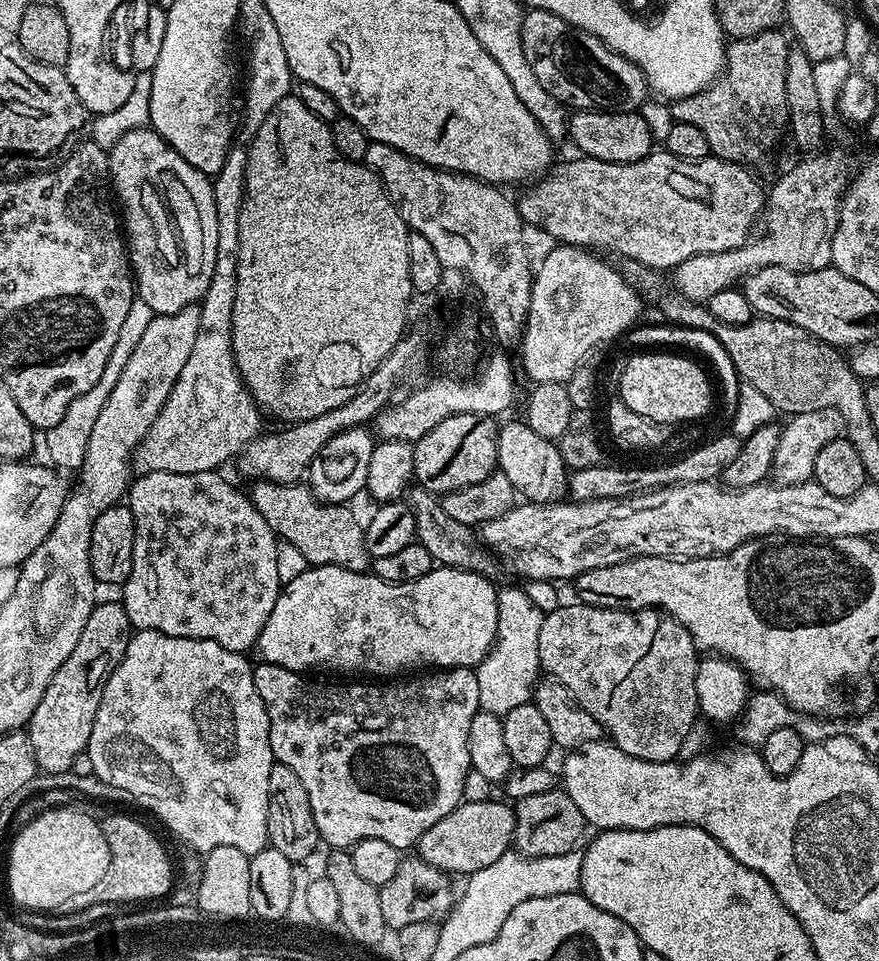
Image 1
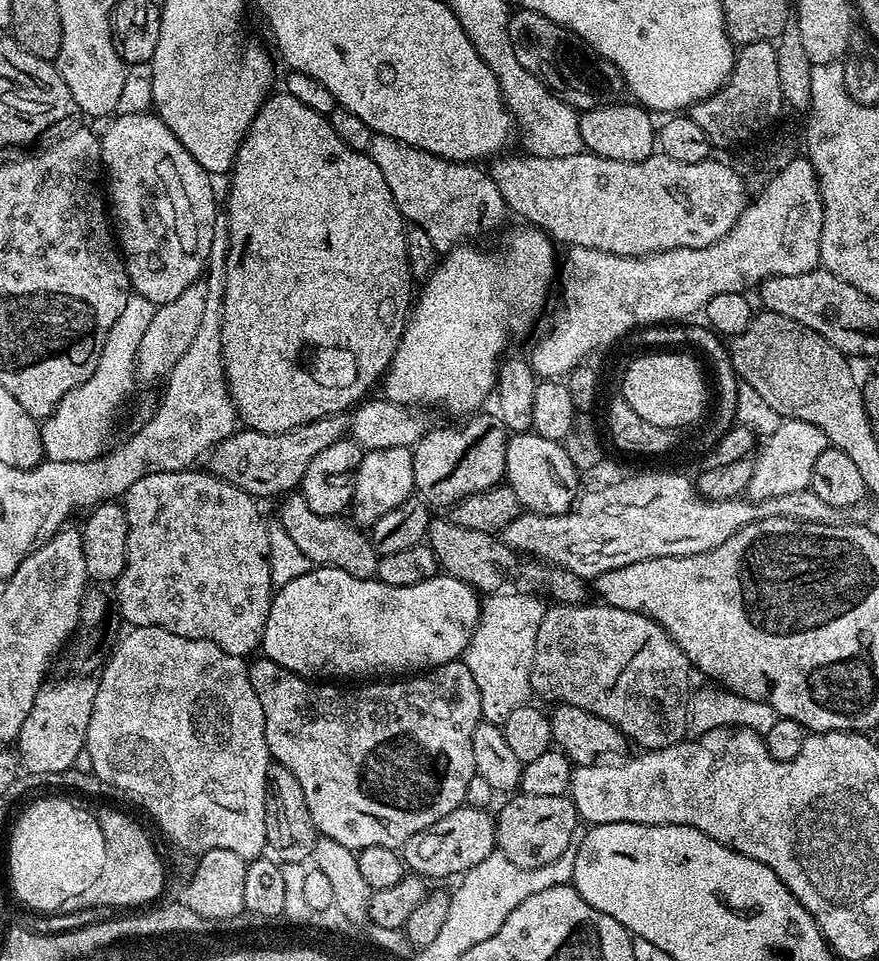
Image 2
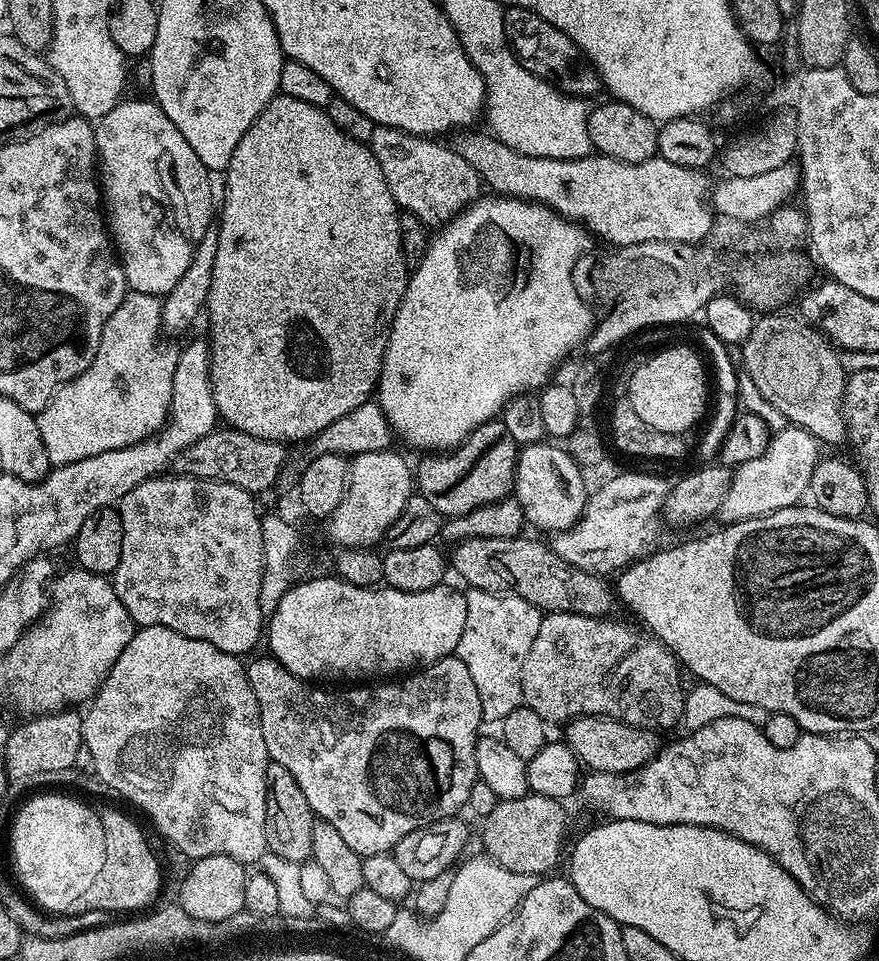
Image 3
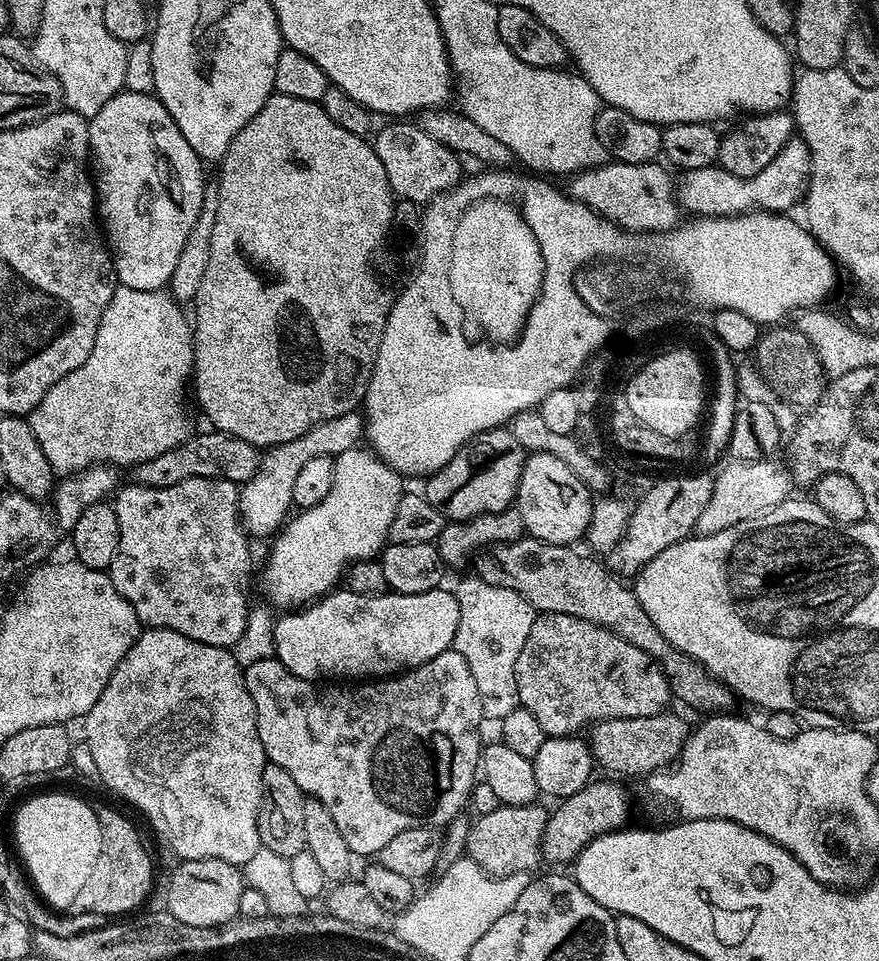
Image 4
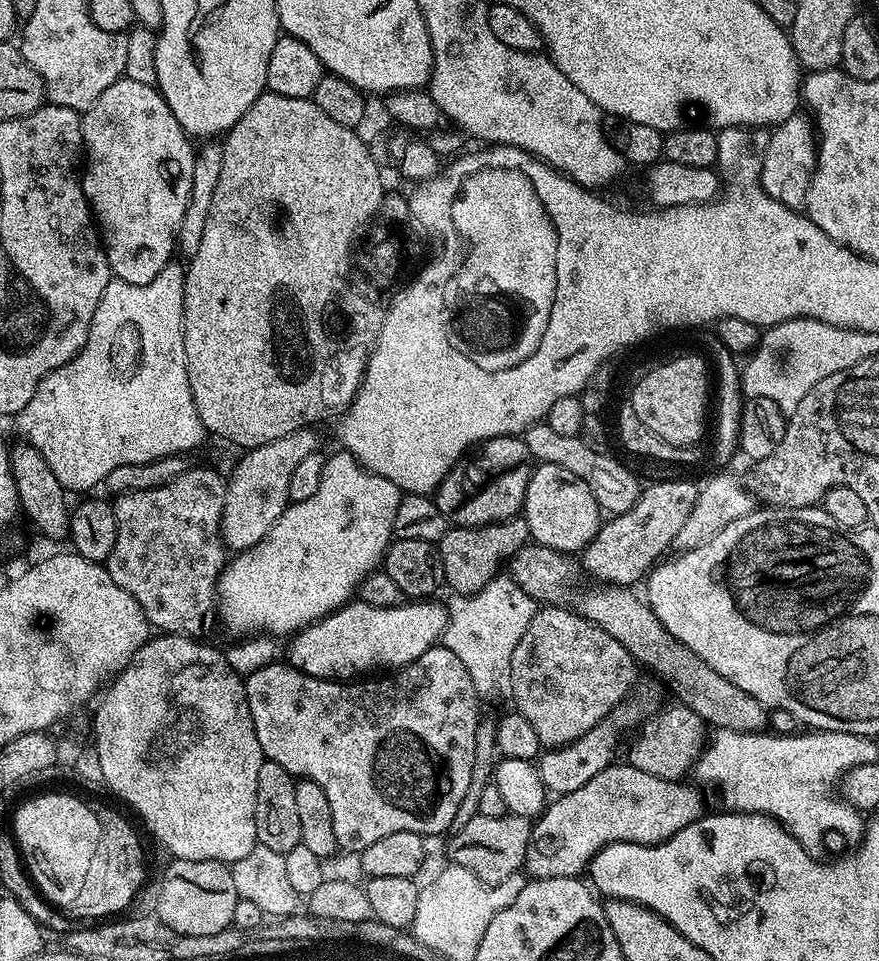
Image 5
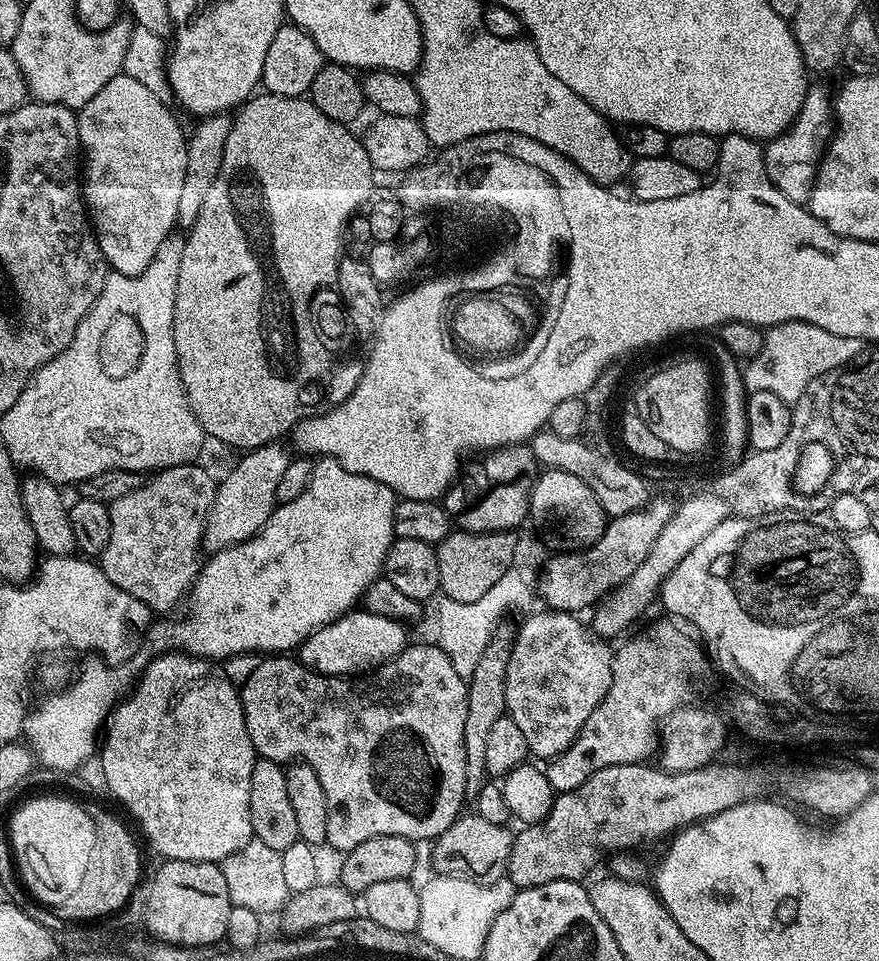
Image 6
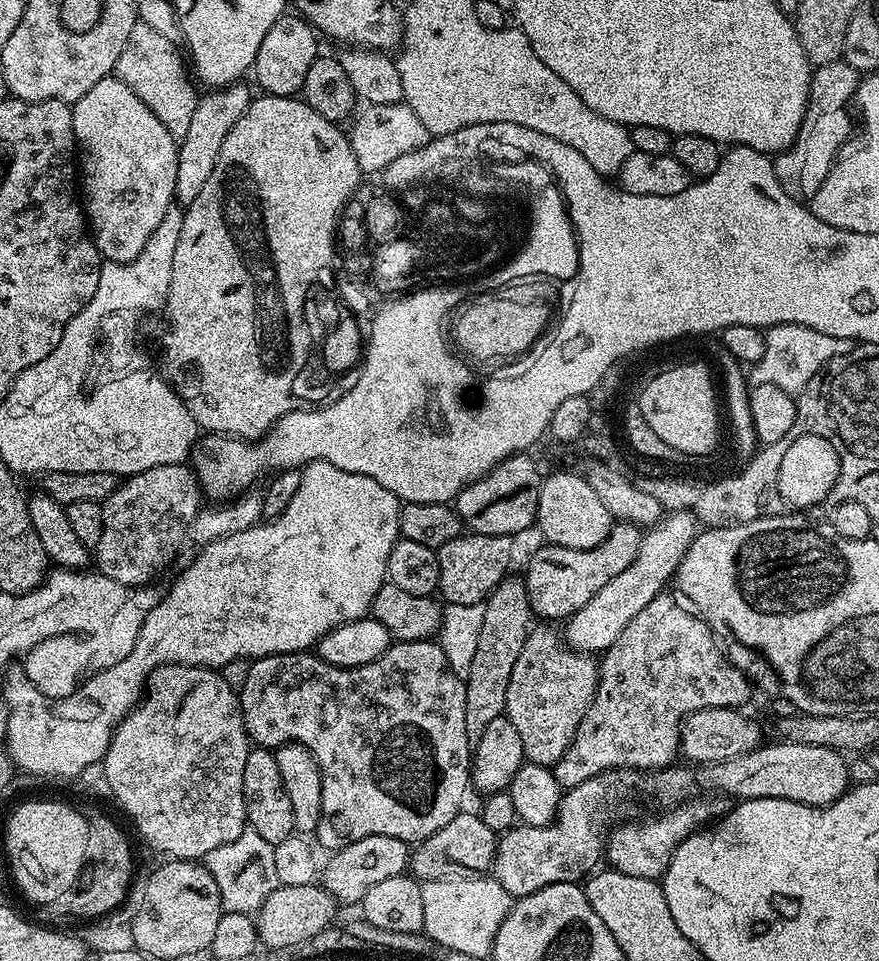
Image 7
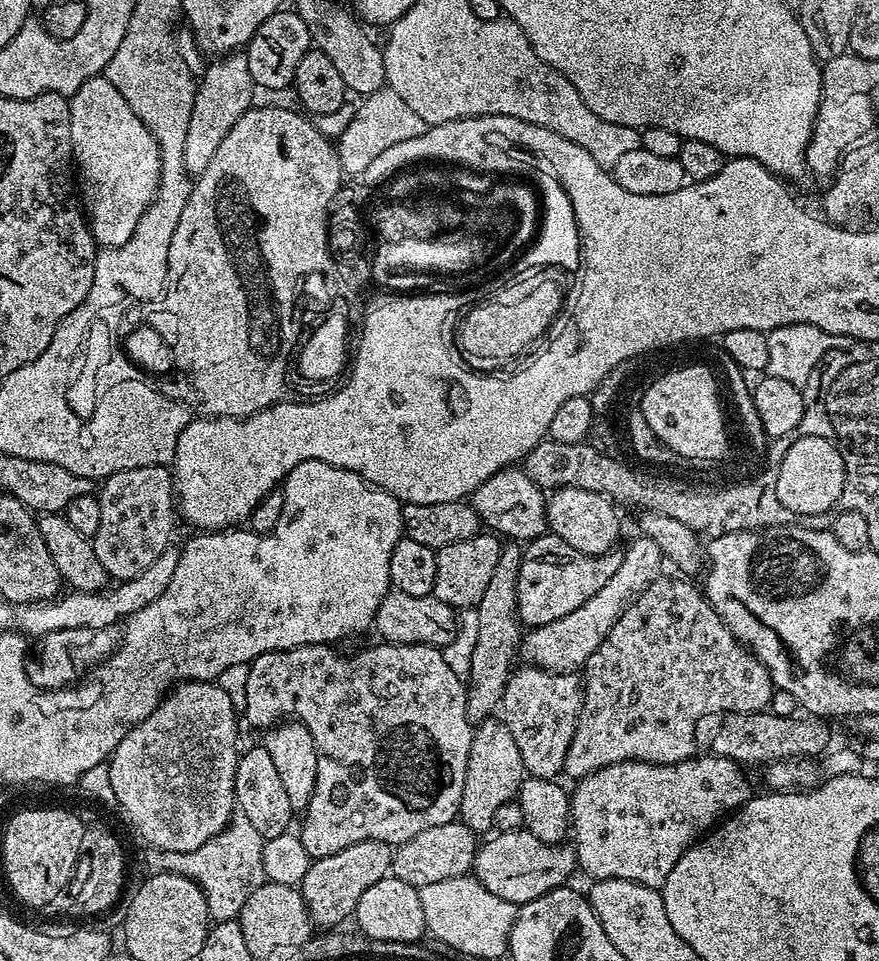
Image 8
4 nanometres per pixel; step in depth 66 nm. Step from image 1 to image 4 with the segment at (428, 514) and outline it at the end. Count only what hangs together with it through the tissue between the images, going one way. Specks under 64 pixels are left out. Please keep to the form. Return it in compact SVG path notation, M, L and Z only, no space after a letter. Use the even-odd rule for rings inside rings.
M531 538L493 544L475 557L474 572L486 583L517 591L537 613L570 614L574 618L594 622L618 634L618 638L626 638L626 642L650 654L660 665L677 701L681 700L682 703L704 712L700 714L727 713L731 709L728 707L732 700L734 701L732 689L725 686L717 676L711 676L697 660L662 638L650 614L642 610L635 591L629 585L627 588L624 585L627 583L621 577L609 571L601 561L600 565L598 561L591 560L596 559L591 555L579 556L576 550L566 544L547 544Z

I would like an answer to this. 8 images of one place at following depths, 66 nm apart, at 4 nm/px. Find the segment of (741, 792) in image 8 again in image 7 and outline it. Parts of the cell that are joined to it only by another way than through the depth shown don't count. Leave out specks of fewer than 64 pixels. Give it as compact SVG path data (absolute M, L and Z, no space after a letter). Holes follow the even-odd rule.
M692 802L685 803L683 806L669 807L661 816L652 816L649 820L638 821L637 824L621 823L613 827L606 841L606 860L612 863L609 865L615 871L630 874L634 878L659 881L670 866L672 853L675 852L676 847L717 815L716 808L712 804L690 803Z

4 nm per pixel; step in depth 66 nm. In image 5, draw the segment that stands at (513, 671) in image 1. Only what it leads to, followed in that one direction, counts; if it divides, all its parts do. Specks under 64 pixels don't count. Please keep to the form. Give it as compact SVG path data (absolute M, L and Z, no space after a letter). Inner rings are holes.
M498 574L473 595L453 593L450 598L446 602L447 625L441 636L443 647L462 660L472 680L482 684L485 697L509 697L512 693L510 658L522 634L526 632L530 619L538 611L537 601L532 600L507 574Z

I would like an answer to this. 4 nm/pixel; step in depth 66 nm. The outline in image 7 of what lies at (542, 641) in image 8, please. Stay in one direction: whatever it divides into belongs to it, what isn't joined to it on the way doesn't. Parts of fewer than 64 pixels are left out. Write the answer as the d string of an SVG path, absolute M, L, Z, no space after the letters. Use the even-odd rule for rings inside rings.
M673 512L665 515L659 524L647 529L641 535L638 546L638 558L618 574L618 578L610 578L582 610L568 617L562 636L569 648L589 654L603 654L630 626L630 618L650 606L655 596L661 595L664 588L680 570L680 563L686 550L695 542L698 535L698 521L691 512Z

